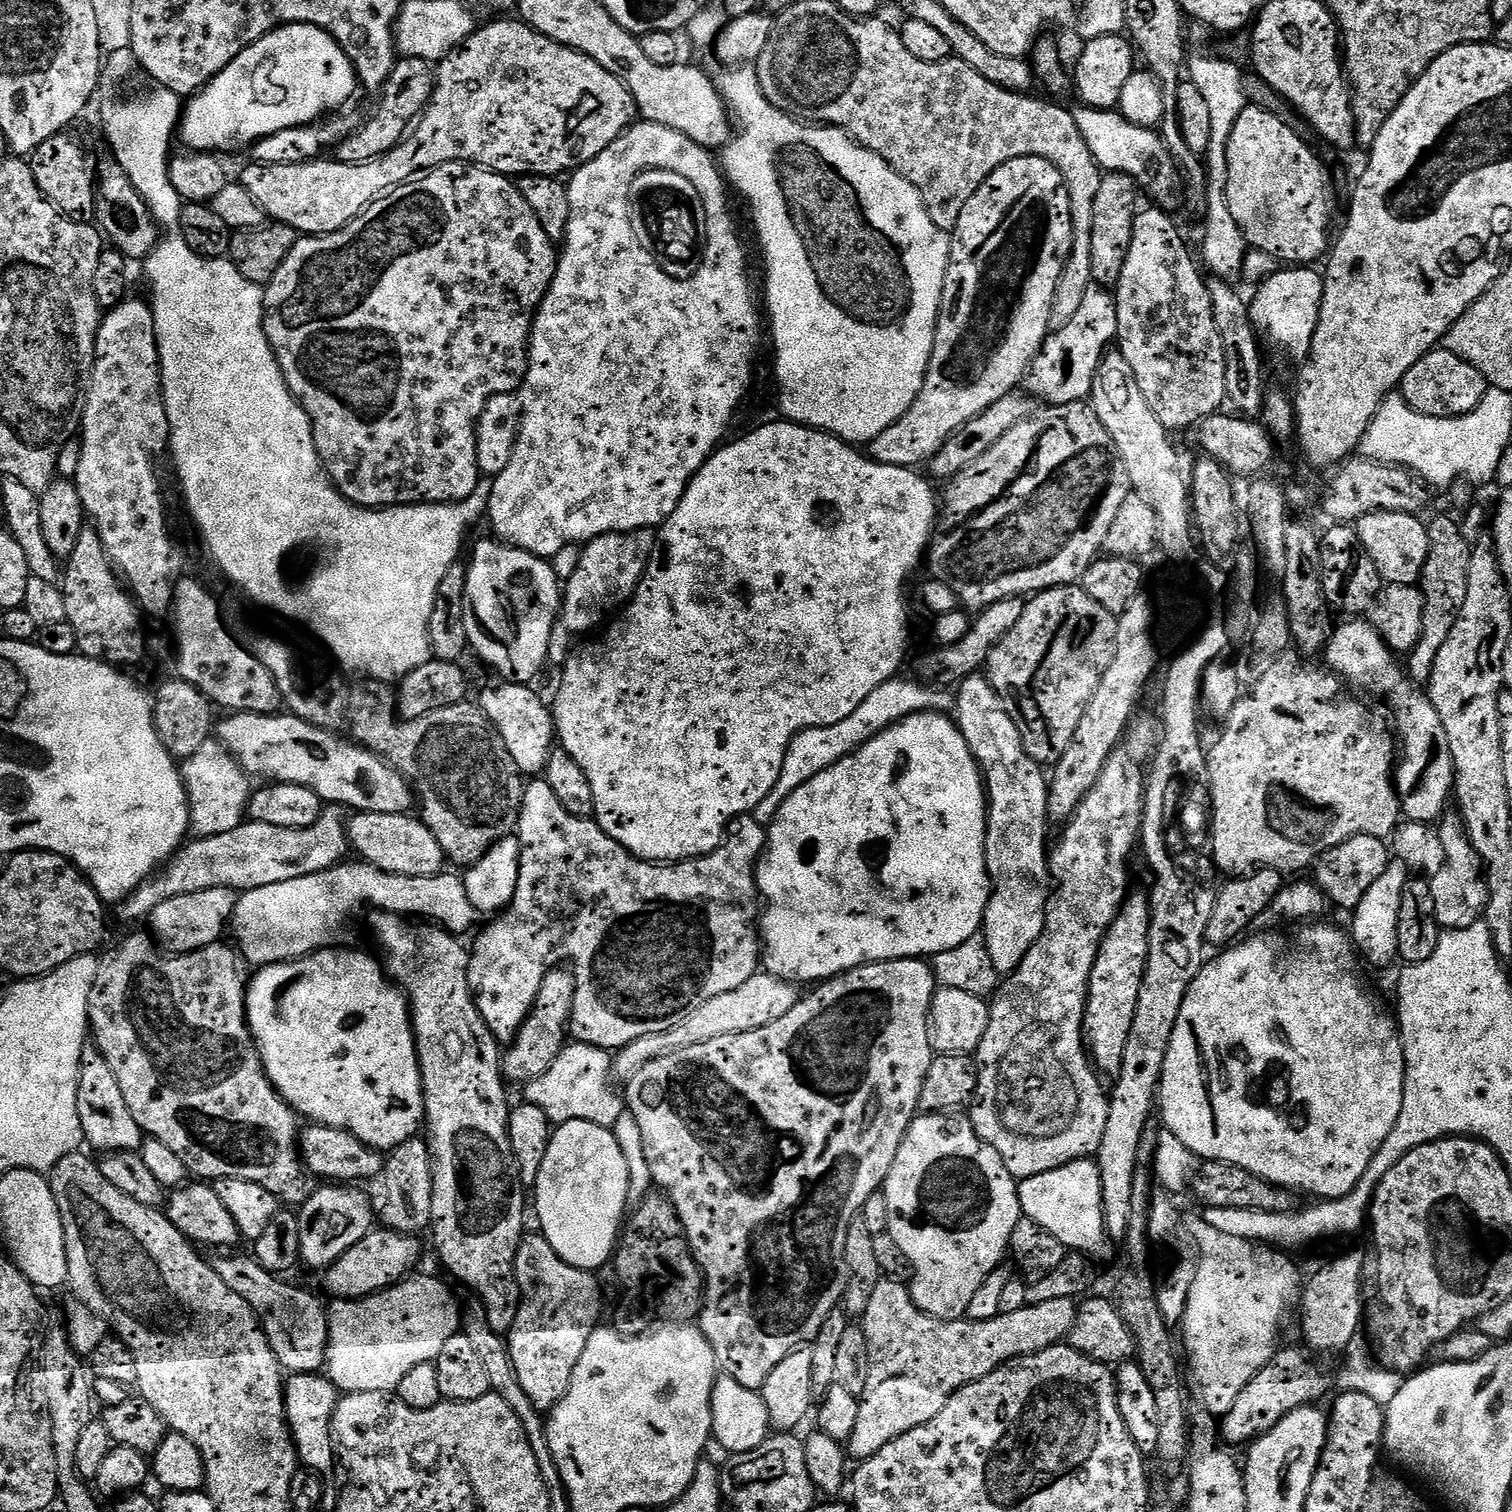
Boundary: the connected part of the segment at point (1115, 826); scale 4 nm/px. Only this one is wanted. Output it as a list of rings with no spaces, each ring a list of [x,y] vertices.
[[[1129,731],[1126,739],[1113,750],[1094,790],[1086,794],[1072,819],[1063,825],[1061,832],[1064,833],[1050,852],[1054,887],[1048,900],[1044,929],[1038,942],[1030,946],[1030,954],[1022,958],[1018,970],[999,985],[990,1004],[986,1038],[982,1038],[974,1053],[980,1065],[980,1077],[970,1108],[972,1125],[981,1140],[1002,1154],[1006,1170],[1017,1181],[1061,1168],[1075,1160],[1095,1157],[1102,1146],[1102,1136],[1106,1134],[1110,1096],[1100,1085],[1101,1077],[1090,1067],[1084,1042],[1084,1005],[1088,1003],[1088,979],[1100,941],[1108,933],[1130,891],[1128,859],[1138,848],[1146,765],[1150,760],[1148,747],[1151,749],[1153,744],[1154,736],[1152,740],[1150,733]]]

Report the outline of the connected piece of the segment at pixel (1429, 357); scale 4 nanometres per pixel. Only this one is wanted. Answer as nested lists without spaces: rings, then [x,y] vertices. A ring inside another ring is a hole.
[[[1437,346],[1426,353],[1402,378],[1398,392],[1404,401],[1418,414],[1426,414],[1434,418],[1450,418],[1451,416],[1465,416],[1470,414],[1483,401],[1490,385],[1486,377],[1470,362],[1462,362],[1458,354],[1450,354],[1442,346]]]

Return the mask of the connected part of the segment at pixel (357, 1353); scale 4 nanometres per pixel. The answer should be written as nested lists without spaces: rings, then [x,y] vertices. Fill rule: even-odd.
[[[416,1276],[405,1278],[398,1284],[393,1284],[391,1288],[376,1293],[374,1296],[364,1296],[360,1300],[342,1300],[337,1299],[336,1304],[327,1309],[328,1313],[328,1363],[326,1365],[326,1375],[341,1393],[349,1392],[390,1392],[395,1393],[398,1382],[402,1382],[402,1378],[410,1370],[414,1370],[414,1366],[422,1366],[423,1364],[431,1364],[438,1358],[438,1354],[442,1354],[442,1346],[446,1346],[446,1341],[452,1336],[457,1335],[458,1329],[462,1324],[462,1315],[460,1316],[460,1308],[456,1305],[456,1300],[452,1297],[452,1292],[439,1280],[436,1276]]]

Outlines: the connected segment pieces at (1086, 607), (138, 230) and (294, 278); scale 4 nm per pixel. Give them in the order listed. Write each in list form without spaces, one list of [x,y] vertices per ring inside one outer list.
[[[1061,584],[1059,588],[1035,593],[1025,603],[1024,613],[1017,625],[994,646],[986,663],[988,681],[1003,698],[1008,713],[1019,723],[1026,754],[1037,764],[1054,766],[1062,754],[1066,754],[1078,724],[1094,698],[1094,692],[1102,682],[1102,674],[1106,674],[1116,653],[1121,635],[1116,620],[1114,613],[1086,594],[1083,586]]]
[[[109,162],[98,168],[94,220],[106,237],[107,243],[132,262],[147,260],[162,239],[162,229],[153,218],[152,211],[146,206],[142,194],[138,194],[134,182],[130,182],[126,170],[115,162]]]
[[[443,164],[432,169],[431,172],[421,175],[419,178],[403,184],[401,188],[395,188],[381,200],[376,200],[356,220],[350,221],[346,227],[337,232],[331,232],[325,236],[301,235],[296,241],[294,250],[286,254],[286,262],[278,266],[278,274],[268,281],[263,289],[264,294],[264,333],[270,342],[272,352],[276,356],[284,380],[292,395],[299,400],[300,405],[306,410],[308,417],[312,419],[314,430],[314,442],[324,463],[324,471],[329,480],[336,485],[336,489],[350,502],[354,502],[363,508],[398,508],[406,504],[459,504],[461,500],[470,498],[474,490],[480,485],[482,473],[478,462],[478,438],[477,428],[480,425],[482,414],[486,406],[495,396],[501,396],[507,392],[516,394],[524,387],[524,379],[528,373],[528,346],[532,339],[532,324],[536,321],[536,313],[540,311],[540,303],[544,295],[548,293],[558,259],[557,245],[548,237],[546,230],[542,230],[542,222],[538,222],[538,214],[530,210],[530,202],[522,198],[522,194],[516,189],[515,183],[509,177],[500,175],[499,172],[491,172],[488,168],[481,168],[478,164]]]

